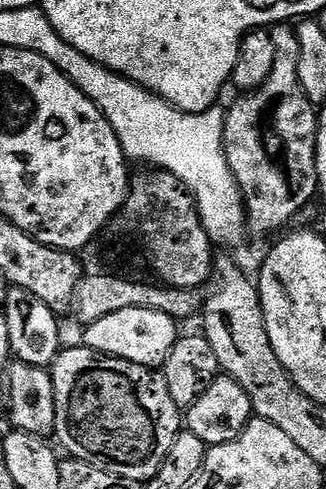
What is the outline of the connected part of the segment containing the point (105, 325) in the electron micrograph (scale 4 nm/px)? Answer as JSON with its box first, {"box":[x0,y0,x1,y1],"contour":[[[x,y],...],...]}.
{"box":[82,307,181,367],"contour":[[[125,307],[121,311],[113,311],[101,319],[97,319],[82,331],[82,344],[88,349],[96,349],[98,353],[108,353],[138,365],[152,367],[162,366],[169,351],[181,336],[181,330],[175,326],[176,318],[162,309],[142,309],[141,307]]]}

